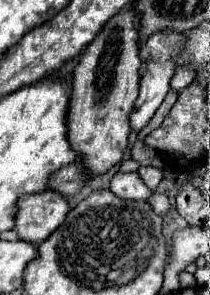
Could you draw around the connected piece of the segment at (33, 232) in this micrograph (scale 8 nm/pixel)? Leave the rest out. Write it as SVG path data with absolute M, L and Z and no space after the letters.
M56 190L24 196L18 202L16 232L22 240L40 244L46 240L68 216L70 202Z

